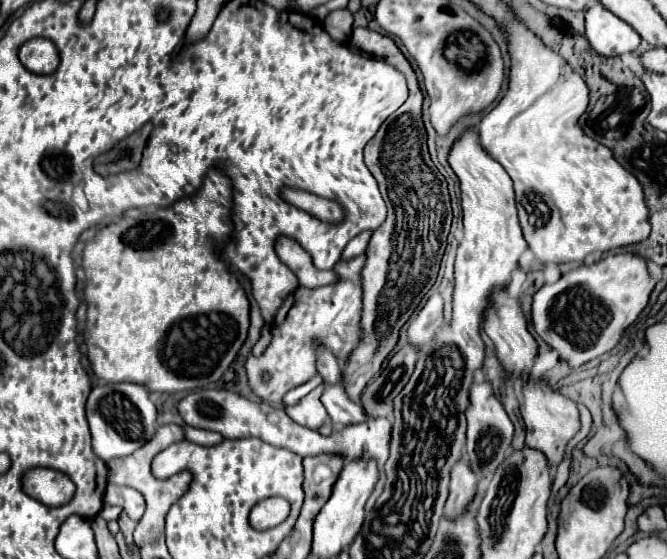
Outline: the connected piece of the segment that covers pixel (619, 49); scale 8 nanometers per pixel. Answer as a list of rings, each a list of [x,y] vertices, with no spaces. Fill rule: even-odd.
[[[601,4],[585,12],[585,38],[603,56],[631,52],[641,43],[641,37],[627,22],[611,14]]]

